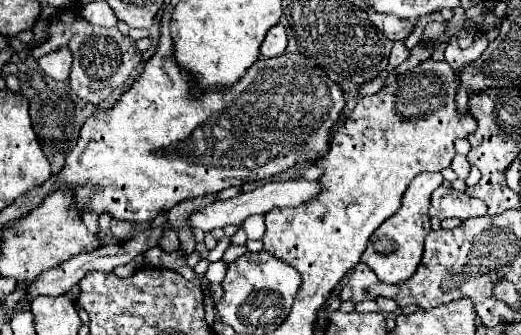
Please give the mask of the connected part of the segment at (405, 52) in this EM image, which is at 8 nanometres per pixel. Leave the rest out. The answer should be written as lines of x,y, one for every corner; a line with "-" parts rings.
396,40
396,42
394,42
394,46
392,46
392,52
390,52
390,70
398,68
404,60
408,60
408,58
410,58
410,54
412,54
412,50
410,50
410,48
406,48
406,42

